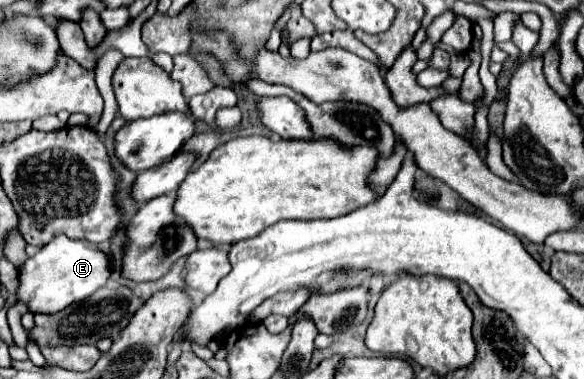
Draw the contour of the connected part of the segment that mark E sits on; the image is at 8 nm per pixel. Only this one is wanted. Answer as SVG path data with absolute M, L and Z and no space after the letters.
M55 237L49 245L41 247L27 263L19 269L19 291L17 297L33 313L57 313L71 303L87 299L91 293L101 289L111 275L109 257L93 243L83 239Z

